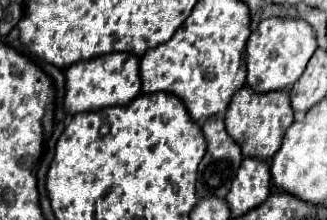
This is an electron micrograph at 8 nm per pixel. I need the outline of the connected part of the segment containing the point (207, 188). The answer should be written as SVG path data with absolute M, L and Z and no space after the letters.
M211 116L203 122L207 140L207 154L199 164L197 196L219 196L225 198L231 182L243 162L239 144L227 134L223 116Z

